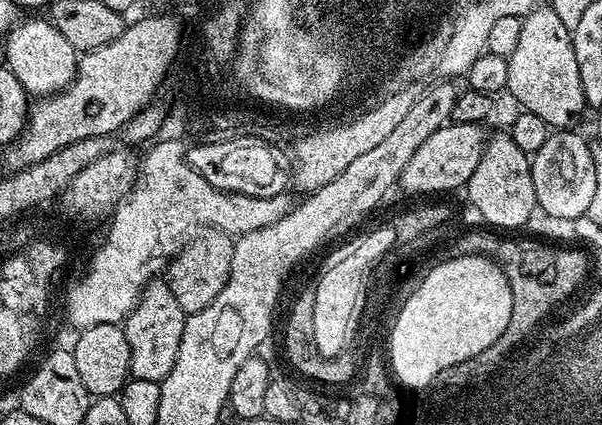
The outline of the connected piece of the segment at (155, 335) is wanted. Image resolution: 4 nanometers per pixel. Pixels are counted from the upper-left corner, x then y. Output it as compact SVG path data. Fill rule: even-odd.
M158 277L146 283L137 304L124 321L127 345L131 345L131 365L129 374L132 378L160 383L171 373L179 353L179 341L183 341L183 329L187 316L175 301L168 282Z

